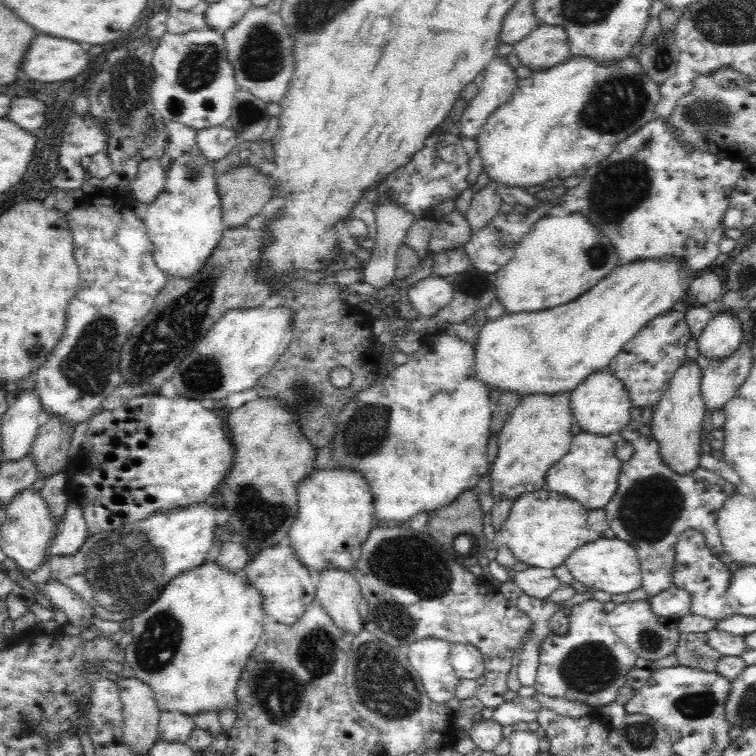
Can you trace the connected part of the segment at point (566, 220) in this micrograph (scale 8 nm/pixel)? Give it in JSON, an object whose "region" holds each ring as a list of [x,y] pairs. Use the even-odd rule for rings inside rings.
{"region":[[[578,211],[555,213],[541,218],[530,232],[515,246],[514,256],[496,272],[496,296],[508,312],[534,312],[567,303],[586,292],[602,276],[612,272],[618,264],[618,251],[610,240],[602,240],[602,232]]]}

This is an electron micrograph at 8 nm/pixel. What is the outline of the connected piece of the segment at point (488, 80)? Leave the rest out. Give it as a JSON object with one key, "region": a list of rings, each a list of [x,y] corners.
{"region":[[[496,56],[488,66],[475,76],[479,92],[468,102],[460,115],[461,134],[473,138],[480,130],[487,116],[510,100],[518,77],[506,58]]]}

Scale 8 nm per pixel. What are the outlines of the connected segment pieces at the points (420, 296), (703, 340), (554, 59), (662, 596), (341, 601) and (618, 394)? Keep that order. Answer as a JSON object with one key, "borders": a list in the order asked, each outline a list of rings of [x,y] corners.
{"borders":[[[[436,274],[417,280],[408,290],[409,301],[423,318],[446,306],[453,294],[454,287],[450,278]]],[[[719,308],[719,313],[712,316],[697,337],[699,353],[704,354],[711,361],[724,358],[739,347],[738,343],[742,336],[741,325],[733,313],[727,312],[724,308]]],[[[540,25],[518,41],[513,46],[513,53],[533,73],[552,68],[571,56],[564,28],[547,25]]],[[[666,588],[649,599],[651,611],[660,617],[677,620],[689,614],[691,598],[684,589]]],[[[326,568],[315,576],[315,581],[315,598],[320,600],[338,628],[355,634],[365,628],[366,622],[358,613],[361,588],[349,571]]],[[[608,367],[588,373],[588,376],[570,391],[570,404],[574,420],[580,425],[581,430],[601,436],[610,436],[621,431],[630,422],[633,408],[632,399],[624,384],[608,371]]]]}

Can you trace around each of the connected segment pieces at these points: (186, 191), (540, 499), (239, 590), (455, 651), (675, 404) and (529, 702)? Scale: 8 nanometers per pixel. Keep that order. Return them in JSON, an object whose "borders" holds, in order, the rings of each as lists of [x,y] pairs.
{"borders":[[[[195,140],[188,152],[181,151],[172,159],[162,192],[147,205],[144,223],[153,243],[153,259],[169,277],[192,278],[219,244],[226,229],[214,163],[204,156]]],[[[541,487],[513,500],[511,512],[500,528],[500,536],[517,561],[525,562],[528,567],[555,569],[565,564],[564,560],[576,547],[595,537],[590,536],[594,532],[588,526],[588,516],[589,510],[576,500]]],[[[216,559],[206,562],[204,561],[200,566],[180,572],[178,576],[174,576],[168,584],[165,585],[164,590],[160,593],[152,604],[145,608],[145,611],[140,615],[136,615],[131,619],[131,634],[132,642],[125,648],[125,662],[134,670],[134,676],[152,687],[156,699],[158,699],[158,707],[162,712],[182,712],[187,716],[196,717],[198,711],[214,712],[229,707],[235,707],[235,686],[237,676],[244,668],[245,662],[249,657],[249,652],[258,644],[260,635],[263,633],[264,624],[266,624],[266,611],[264,611],[264,595],[262,591],[256,588],[256,585],[247,578],[244,572],[231,572],[219,566]]],[[[454,644],[450,654],[450,660],[460,679],[476,679],[484,673],[485,664],[482,653],[474,644]]],[[[696,359],[686,360],[673,372],[666,392],[655,404],[654,416],[652,418],[652,437],[660,444],[663,460],[679,474],[688,474],[694,468],[698,468],[702,435],[702,420],[706,414],[706,403],[702,397],[702,368]]],[[[518,696],[511,701],[504,701],[494,709],[493,720],[500,726],[512,726],[518,722],[537,720],[538,712],[542,706],[533,697]]]]}

